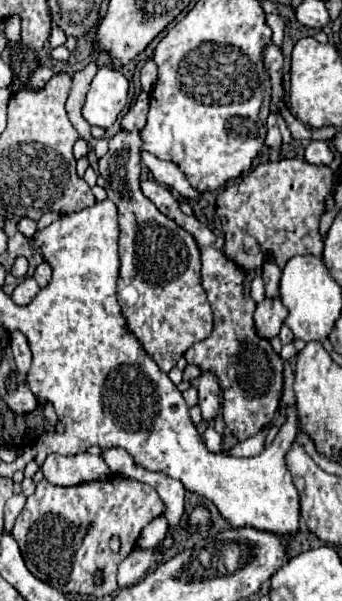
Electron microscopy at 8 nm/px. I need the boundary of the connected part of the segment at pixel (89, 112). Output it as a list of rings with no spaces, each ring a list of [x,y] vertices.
[[[102,66],[90,84],[82,114],[92,126],[110,128],[126,106],[126,96],[128,78],[122,70],[116,66]]]

